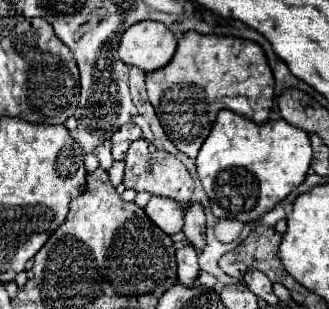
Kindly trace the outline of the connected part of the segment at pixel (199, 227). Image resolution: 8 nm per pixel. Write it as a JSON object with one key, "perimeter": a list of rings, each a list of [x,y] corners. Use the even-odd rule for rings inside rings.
{"perimeter":[[[191,202],[185,208],[183,234],[197,250],[201,250],[201,246],[205,246],[205,212],[207,212],[205,206],[199,202]]]}

